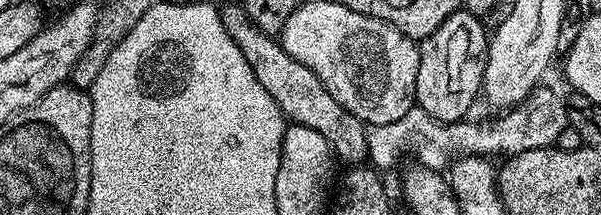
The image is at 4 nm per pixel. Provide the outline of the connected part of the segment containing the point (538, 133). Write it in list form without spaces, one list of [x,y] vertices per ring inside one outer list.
[[[546,84],[539,85],[517,106],[505,111],[491,126],[477,126],[471,120],[461,122],[437,122],[424,108],[415,104],[404,117],[392,124],[371,126],[368,136],[369,165],[387,172],[405,154],[411,154],[422,169],[445,171],[456,156],[509,156],[533,150],[548,150],[555,145],[557,136],[566,129],[567,103]]]

